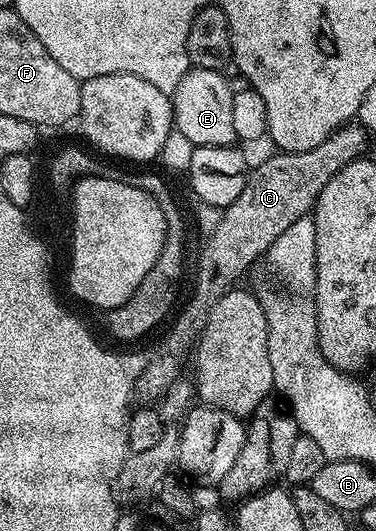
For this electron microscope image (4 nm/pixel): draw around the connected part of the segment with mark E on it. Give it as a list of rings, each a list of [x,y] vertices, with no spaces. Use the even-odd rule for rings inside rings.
[[[191,68],[189,73],[180,79],[180,83],[174,88],[172,100],[174,100],[174,125],[177,132],[183,133],[186,138],[196,145],[234,145],[238,141],[236,130],[232,127],[232,99],[235,90],[230,89],[228,82],[222,78],[219,70]]]

